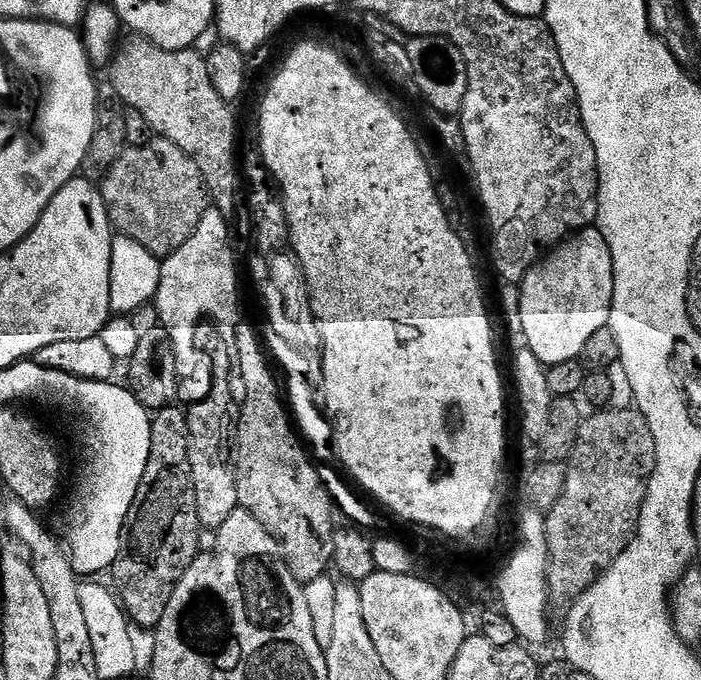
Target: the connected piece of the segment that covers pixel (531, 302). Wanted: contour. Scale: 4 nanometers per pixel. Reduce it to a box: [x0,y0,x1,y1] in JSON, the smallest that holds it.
[520,226,614,366]

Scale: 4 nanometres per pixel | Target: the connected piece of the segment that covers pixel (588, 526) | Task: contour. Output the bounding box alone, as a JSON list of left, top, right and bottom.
[546,407,656,597]

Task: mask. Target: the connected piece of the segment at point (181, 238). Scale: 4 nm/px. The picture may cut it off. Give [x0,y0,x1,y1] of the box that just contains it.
[99,138,210,258]

